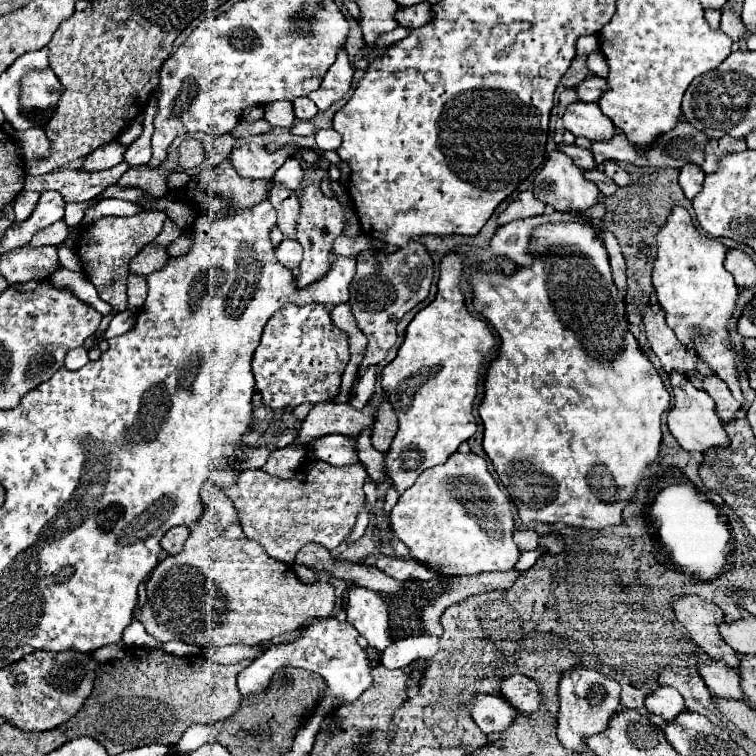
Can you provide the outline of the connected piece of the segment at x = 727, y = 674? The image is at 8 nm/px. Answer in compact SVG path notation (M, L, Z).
M719 660L699 662L697 670L711 694L743 700L743 692L739 692L739 674L737 670L729 668L725 662L719 662Z

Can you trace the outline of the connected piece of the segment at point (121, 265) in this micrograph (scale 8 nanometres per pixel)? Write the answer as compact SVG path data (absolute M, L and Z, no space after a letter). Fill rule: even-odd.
M141 212L131 218L117 218L117 216L105 216L93 224L81 224L79 236L73 244L83 274L87 280L97 288L97 294L101 300L105 300L115 312L127 310L127 276L129 276L129 262L143 248L143 244L153 242L153 238L161 232L165 222L163 212Z

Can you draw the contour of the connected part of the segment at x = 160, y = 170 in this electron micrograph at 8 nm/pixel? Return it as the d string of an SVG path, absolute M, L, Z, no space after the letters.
M182 136L175 138L167 152L167 158L161 166L151 168L151 166L131 166L121 178L119 178L119 186L137 186L147 190L149 194L153 194L155 198L163 198L167 194L167 176L171 172L179 171L177 164L177 148L180 146Z

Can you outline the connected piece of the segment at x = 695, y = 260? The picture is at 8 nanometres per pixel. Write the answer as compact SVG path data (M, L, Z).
M673 206L655 240L657 256L653 262L653 286L659 304L667 314L667 324L691 352L711 366L711 370L727 384L733 398L743 404L745 398L735 370L735 350L727 332L737 302L737 286L723 266L727 248L719 238L697 232L689 212L681 206Z

